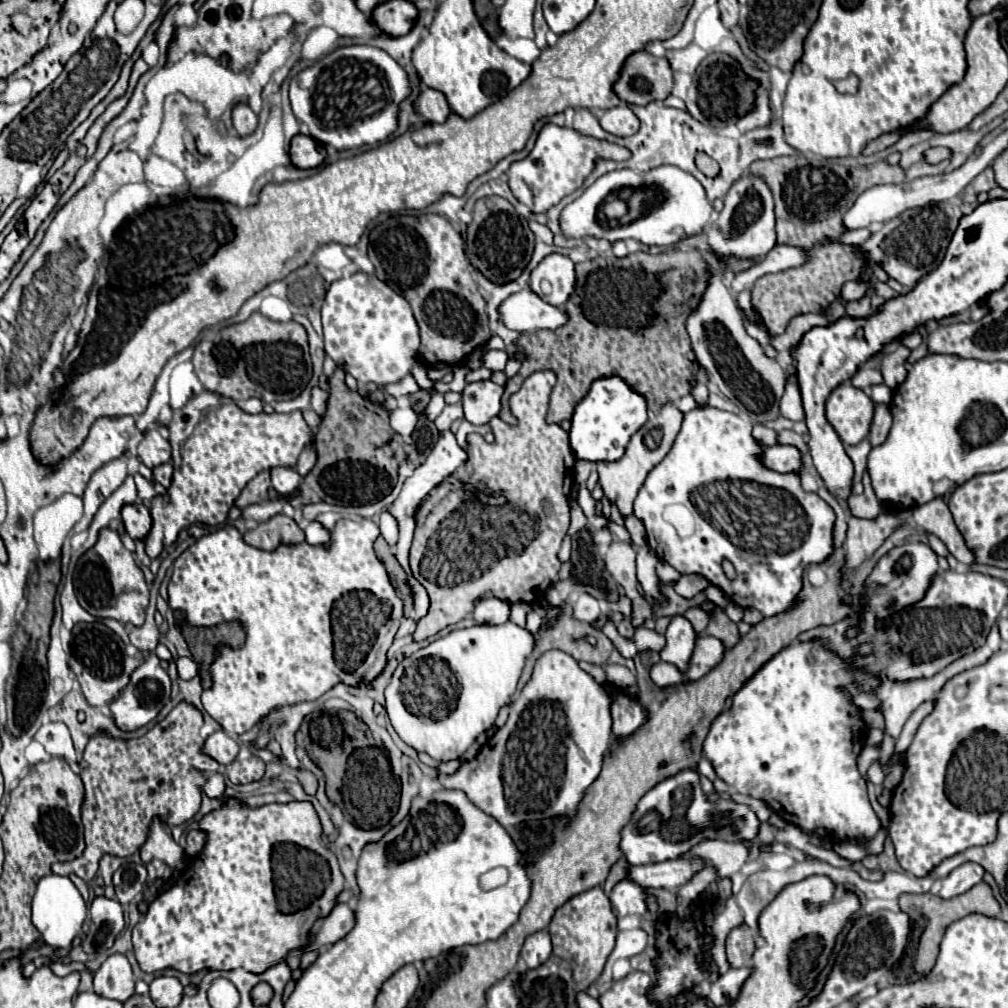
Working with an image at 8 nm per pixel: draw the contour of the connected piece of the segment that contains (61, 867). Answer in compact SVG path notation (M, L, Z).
M178 703L160 723L156 723L144 737L130 739L130 741L110 741L104 733L91 737L84 757L80 761L82 767L82 781L84 781L84 801L82 801L82 823L84 823L84 837L86 849L80 857L66 863L54 863L52 871L56 875L70 875L76 873L84 881L92 881L98 871L98 861L104 853L128 857L134 855L146 841L150 823L156 815L164 817L170 827L182 825L184 821L192 819L194 813L200 809L200 787L204 785L204 777L198 769L218 769L218 763L200 753L204 739L200 737L202 727L202 713L190 703Z

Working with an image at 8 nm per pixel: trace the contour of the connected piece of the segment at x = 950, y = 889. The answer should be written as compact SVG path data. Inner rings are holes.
M970 861L962 863L948 877L942 879L940 897L950 899L950 897L966 893L968 889L972 889L976 883L982 881L982 875L984 875L984 869L978 863L970 863Z

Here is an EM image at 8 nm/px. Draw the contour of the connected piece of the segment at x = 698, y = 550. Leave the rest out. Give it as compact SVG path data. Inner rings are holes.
M696 407L696 409L692 409L690 413L686 413L684 415L684 421L682 421L682 429L680 429L680 433L678 433L678 437L676 437L676 441L674 441L674 445L672 445L672 449L668 451L668 455L662 459L662 463L658 463L658 467L654 467L654 471L650 471L650 475L646 477L646 483L642 485L642 489L640 489L640 493L638 493L638 497L636 497L636 501L634 501L634 515L638 517L638 519L642 519L642 523L644 523L644 527L646 527L646 543L648 543L648 547L658 555L658 559L662 559L662 561L666 561L666 563L670 563L678 573L696 573L696 575L702 575L702 577L706 577L712 585L716 585L716 587L720 587L736 605L740 605L740 607L754 607L754 609L758 609L764 617L772 617L772 615L776 615L776 613L782 613L782 611L786 611L786 609L790 609L790 607L794 607L794 603L796 603L796 597L798 597L798 593L800 593L800 589L802 589L802 571L804 571L804 567L806 565L810 565L810 563L822 563L830 553L832 553L832 549L834 549L834 545L832 545L832 525L834 525L834 519L836 519L836 515L834 515L834 511L832 511L832 507L824 501L824 499L820 499L818 497L818 493L810 493L810 491L804 491L802 489L802 485L800 485L800 475L798 473L778 473L778 471L772 471L772 469L768 469L768 467L764 467L762 463L760 463L760 459L758 459L758 455L762 453L762 447L754 441L754 437L752 437L752 421L748 419L748 417L740 417L740 415L734 415L734 413L728 413L728 411L720 411L720 409L714 409L714 407ZM738 495L744 495L744 501L748 501L748 497L746 495L756 495L756 507L750 507L750 505L746 505L746 503L740 503L738 501ZM744 551L746 553L754 553L756 555L756 563L752 565L752 563L748 563L746 561L746 555L744 555ZM724 559L728 559L732 565L734 565L734 569L736 569L736 573L738 573L738 577L734 579L734 581L730 581L730 579L726 579L726 575L724 575L724 571L722 571L722 561Z

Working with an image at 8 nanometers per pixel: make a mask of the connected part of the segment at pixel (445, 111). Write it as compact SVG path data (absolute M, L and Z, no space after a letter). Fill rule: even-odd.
M422 89L422 93L414 101L414 109L432 123L444 123L450 115L446 97L436 89Z

